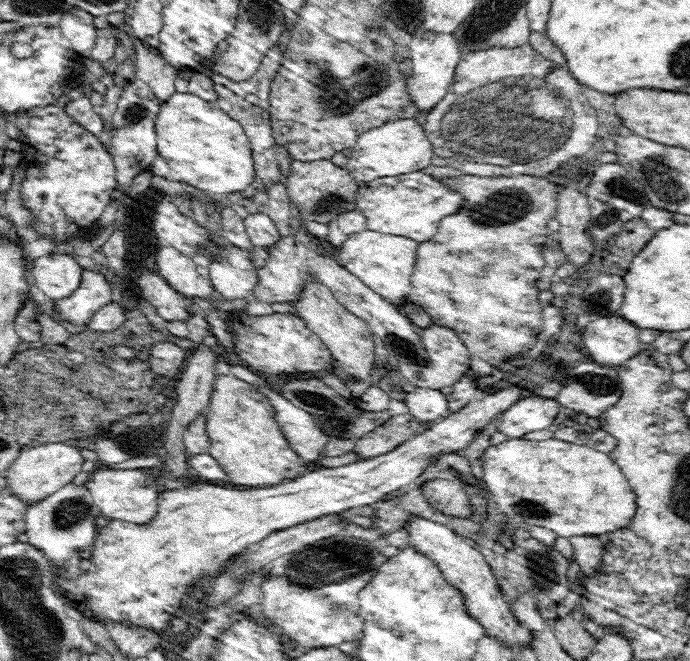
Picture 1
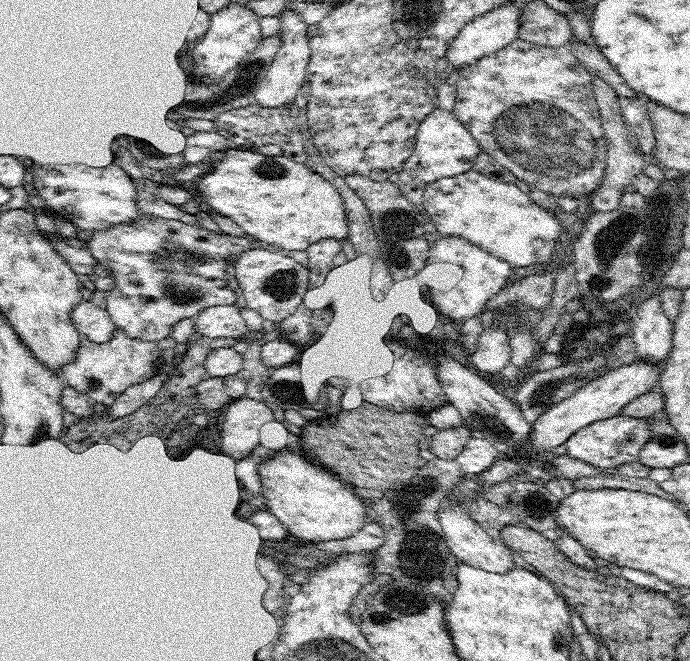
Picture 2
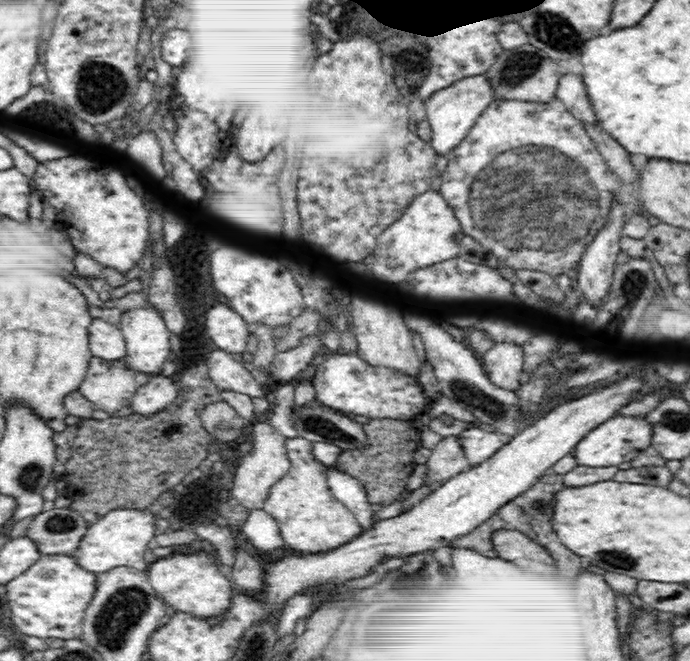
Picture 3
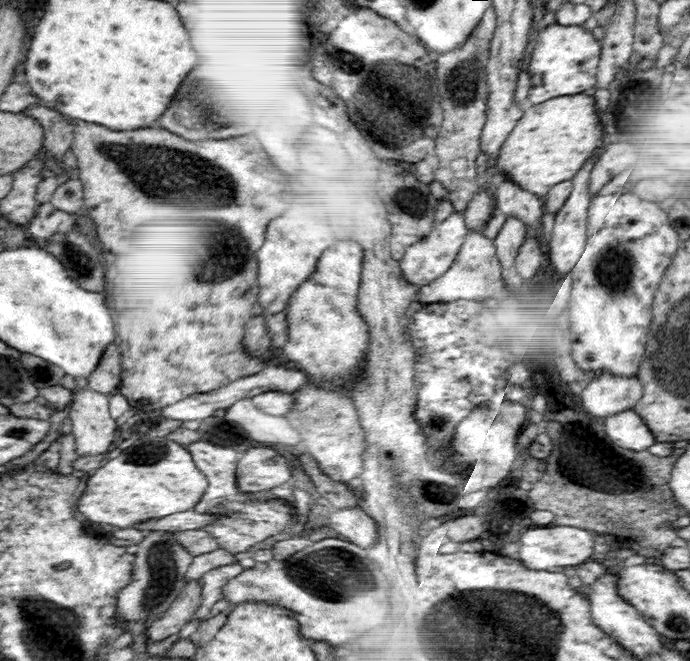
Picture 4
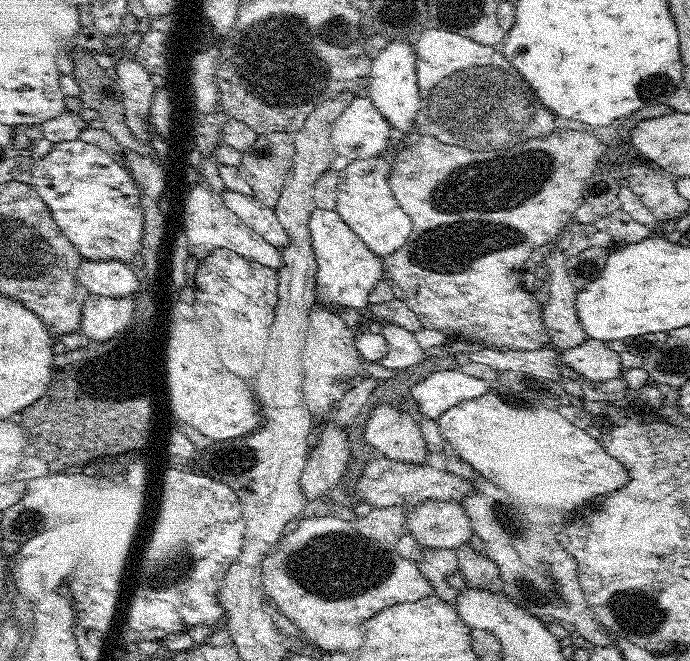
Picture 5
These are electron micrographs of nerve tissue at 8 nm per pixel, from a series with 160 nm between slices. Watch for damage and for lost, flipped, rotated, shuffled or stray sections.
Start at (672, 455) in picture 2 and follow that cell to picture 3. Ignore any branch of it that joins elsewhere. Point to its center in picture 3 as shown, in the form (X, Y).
(675, 431)

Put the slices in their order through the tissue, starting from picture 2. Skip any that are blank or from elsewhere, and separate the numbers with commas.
2, 3, 1, 5, 4

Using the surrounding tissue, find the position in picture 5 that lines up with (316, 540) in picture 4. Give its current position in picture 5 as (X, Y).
(346, 521)

